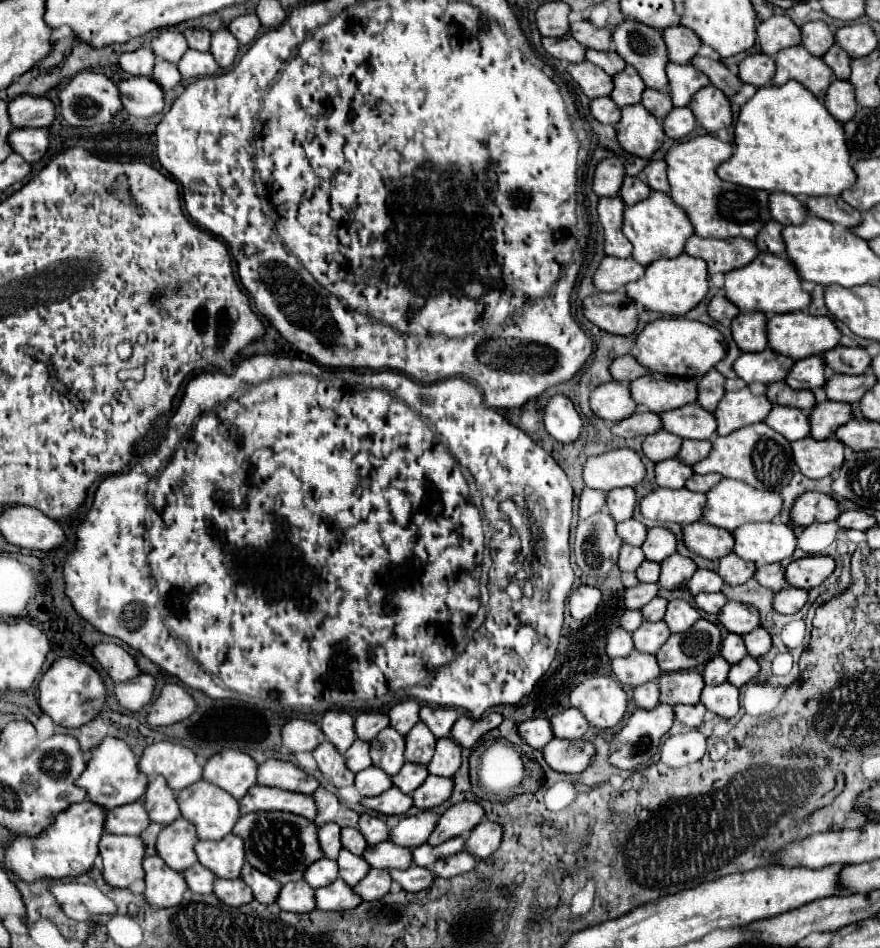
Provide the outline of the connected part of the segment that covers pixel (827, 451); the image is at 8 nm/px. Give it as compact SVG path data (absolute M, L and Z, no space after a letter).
M834 435L822 441L806 437L796 443L790 443L790 447L794 463L810 479L828 477L844 461L844 445L840 445L840 441Z

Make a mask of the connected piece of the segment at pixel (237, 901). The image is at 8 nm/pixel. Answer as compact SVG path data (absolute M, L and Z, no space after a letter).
M216 879L214 881L214 895L228 907L240 907L246 905L248 901L252 901L252 891L248 889L248 885L244 885L244 881L240 879Z

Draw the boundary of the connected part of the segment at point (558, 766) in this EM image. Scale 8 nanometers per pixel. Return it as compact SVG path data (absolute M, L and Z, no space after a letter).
M552 739L542 749L544 761L550 765L550 769L566 775L582 773L592 757L594 757L594 745L590 741L556 741Z

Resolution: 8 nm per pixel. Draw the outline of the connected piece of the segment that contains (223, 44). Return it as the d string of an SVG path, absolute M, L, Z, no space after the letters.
M218 29L212 33L210 53L216 63L226 69L234 63L234 57L238 53L238 41L232 37L232 33L228 33L228 29Z

